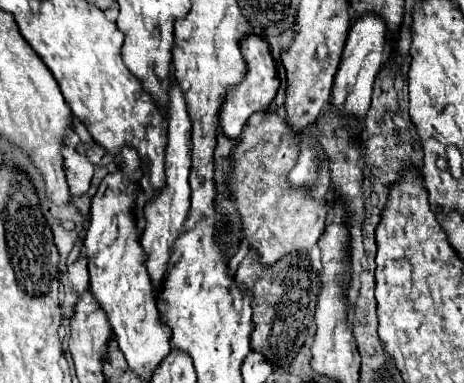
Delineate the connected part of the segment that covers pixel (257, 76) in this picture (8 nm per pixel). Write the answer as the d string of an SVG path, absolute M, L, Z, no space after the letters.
M246 36L242 42L240 42L240 50L242 50L242 56L246 60L246 76L244 80L230 88L224 104L222 104L222 110L220 110L220 128L222 132L236 140L246 124L246 120L256 114L256 112L266 112L270 108L270 102L274 100L276 96L276 90L280 86L280 80L278 80L278 74L276 74L276 64L270 56L270 46L264 38L260 36Z

